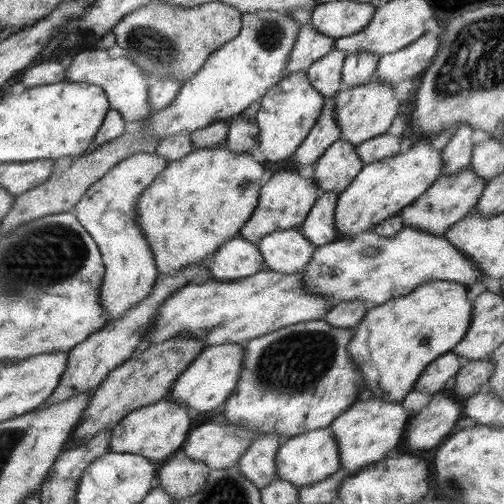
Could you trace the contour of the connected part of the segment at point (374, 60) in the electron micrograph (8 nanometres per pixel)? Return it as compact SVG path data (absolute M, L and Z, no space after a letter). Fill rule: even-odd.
M366 51L346 55L341 70L341 88L350 89L369 84L375 75L379 60L378 54L370 54Z

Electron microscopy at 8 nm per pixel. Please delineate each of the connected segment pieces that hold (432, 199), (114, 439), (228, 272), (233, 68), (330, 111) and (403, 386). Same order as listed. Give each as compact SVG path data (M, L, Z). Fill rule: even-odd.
M472 166L456 173L456 175L442 175L413 203L405 206L399 214L375 224L372 230L385 238L396 236L403 226L415 226L418 230L423 230L434 236L445 234L453 224L474 210L482 191L486 188L486 184L488 181L478 177L472 171Z
M166 397L150 406L130 411L117 427L111 430L109 450L124 454L141 454L148 460L161 465L168 457L181 452L182 446L192 428L193 412L185 404Z
M237 234L201 264L209 270L210 278L232 282L260 272L264 268L264 259L258 246Z
M257 10L242 14L238 36L217 48L206 64L190 80L182 83L177 97L167 108L148 117L146 127L150 137L162 141L178 133L191 134L212 123L240 115L283 79L289 52L295 45L300 28L289 11Z
M332 96L328 98L317 124L314 124L303 144L291 156L290 162L294 170L298 171L317 161L333 143L341 138L342 133L336 123L334 108L336 108L335 96Z
M431 280L417 286L410 294L392 298L388 302L366 310L361 300L341 302L333 305L323 318L330 326L348 328L358 325L356 332L348 343L349 357L363 376L364 390L370 390L373 396L394 402L413 390L422 371L438 356L446 354L464 338L471 321L472 291L467 285L449 280Z

